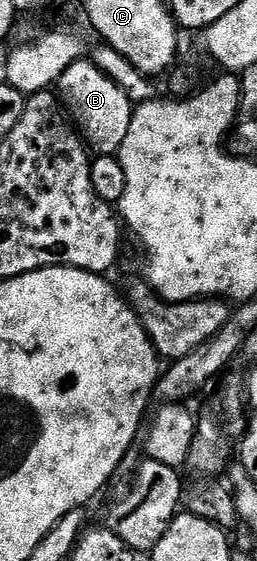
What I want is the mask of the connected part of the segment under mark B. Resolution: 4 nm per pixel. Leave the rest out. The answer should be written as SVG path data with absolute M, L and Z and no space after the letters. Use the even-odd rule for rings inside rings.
M81 58L71 64L56 83L61 107L78 128L83 141L95 154L113 157L117 155L128 136L134 104L127 94L105 71L92 60Z

